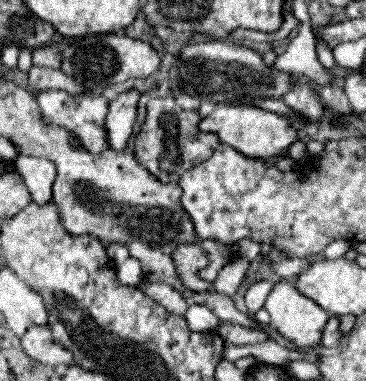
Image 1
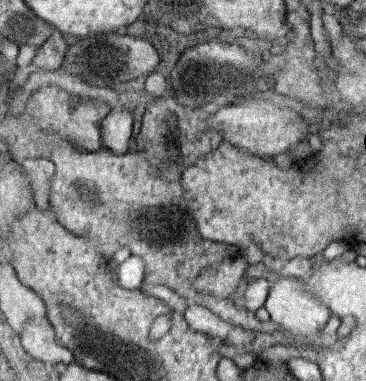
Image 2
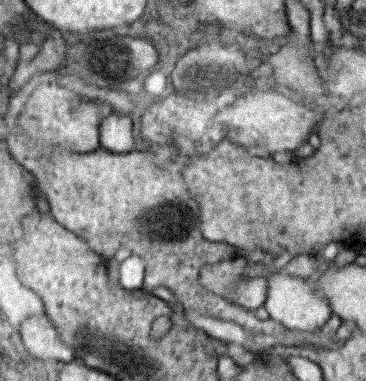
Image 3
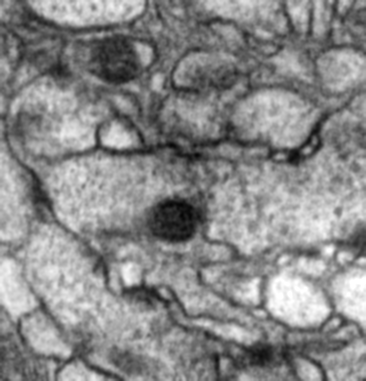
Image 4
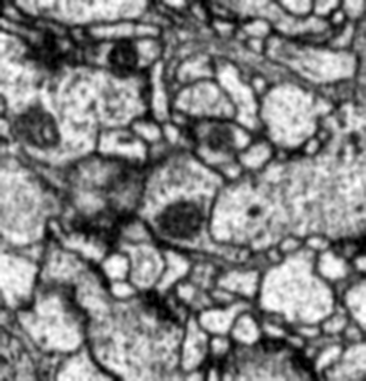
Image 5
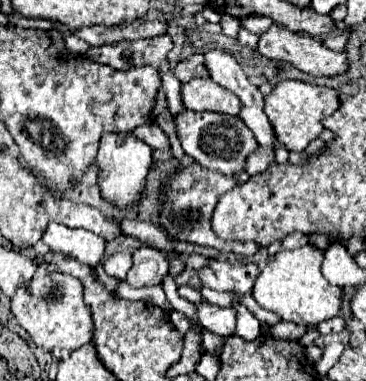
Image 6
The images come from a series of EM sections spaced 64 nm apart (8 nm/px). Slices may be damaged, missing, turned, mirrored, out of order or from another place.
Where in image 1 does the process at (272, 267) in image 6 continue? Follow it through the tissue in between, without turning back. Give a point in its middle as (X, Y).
(300, 319)

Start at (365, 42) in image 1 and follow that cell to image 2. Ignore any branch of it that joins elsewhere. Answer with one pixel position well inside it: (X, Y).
(344, 49)

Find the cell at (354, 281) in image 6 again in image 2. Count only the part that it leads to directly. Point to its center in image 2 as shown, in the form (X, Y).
(299, 269)

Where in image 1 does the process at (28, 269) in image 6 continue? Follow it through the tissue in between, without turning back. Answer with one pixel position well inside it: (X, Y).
(22, 308)

